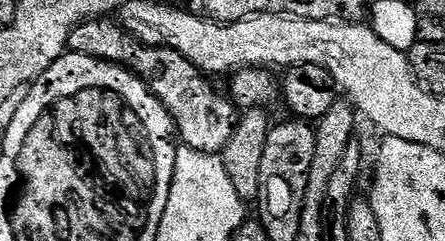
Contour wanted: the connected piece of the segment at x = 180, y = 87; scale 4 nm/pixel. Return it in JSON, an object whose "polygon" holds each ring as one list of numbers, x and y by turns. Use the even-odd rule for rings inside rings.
{"polygon":[[112,17,87,19,78,25,68,38,68,51,107,63,119,63,128,71,133,71,168,110,183,146,198,149,198,153,220,155,226,145,230,145,230,137,234,137,236,127,240,124,241,112,231,98,225,92,223,95,212,84,215,82,205,72,199,71,189,59,182,57,182,53,169,47,146,45]]}

